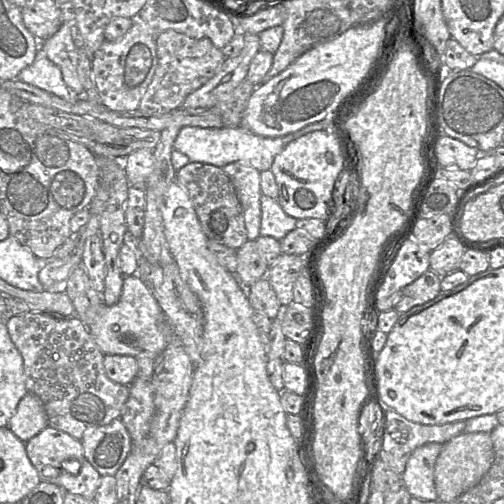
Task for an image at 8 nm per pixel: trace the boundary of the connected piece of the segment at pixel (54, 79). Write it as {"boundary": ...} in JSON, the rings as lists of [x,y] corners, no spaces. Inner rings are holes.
{"boundary":[[[39,42],[34,62],[23,69],[17,78],[66,101],[72,102],[79,97],[65,84],[61,69],[48,59]]]}

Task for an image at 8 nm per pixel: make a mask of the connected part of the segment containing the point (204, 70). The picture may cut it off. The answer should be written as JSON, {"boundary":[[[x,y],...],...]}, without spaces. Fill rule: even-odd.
{"boundary":[[[175,30],[161,32],[155,43],[158,64],[138,107],[149,115],[165,114],[182,106],[185,98],[212,78],[226,59],[210,39],[195,39]]]}

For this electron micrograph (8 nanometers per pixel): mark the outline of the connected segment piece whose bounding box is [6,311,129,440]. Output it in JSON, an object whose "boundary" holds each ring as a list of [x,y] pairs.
{"boundary":[[[30,311],[9,318],[6,325],[11,340],[23,358],[27,391],[41,400],[48,426],[82,440],[90,430],[120,419],[122,407],[129,397],[129,386],[115,383],[107,377],[104,353],[78,317],[58,319],[47,313]]]}

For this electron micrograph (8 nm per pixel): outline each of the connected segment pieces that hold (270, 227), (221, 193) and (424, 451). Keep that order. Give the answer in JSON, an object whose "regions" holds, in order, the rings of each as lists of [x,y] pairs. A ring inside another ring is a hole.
{"regions":[[[[262,194],[260,197],[260,204],[260,236],[270,236],[281,240],[296,228],[297,219],[286,214],[278,200]]],[[[190,162],[176,173],[176,181],[190,197],[202,231],[208,240],[235,250],[248,241],[242,205],[231,179],[222,168],[201,162]]],[[[427,443],[411,454],[404,473],[402,484],[413,498],[424,501],[437,501],[438,495],[434,482],[434,467],[442,451],[440,443]]]]}

